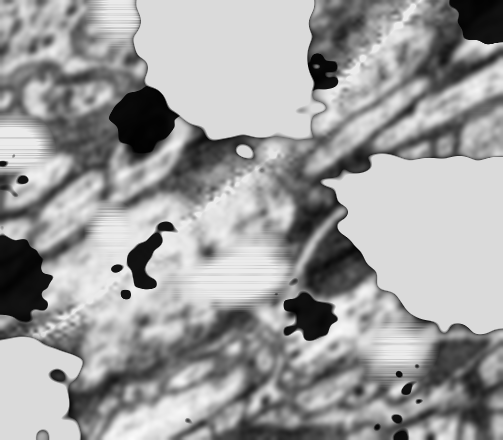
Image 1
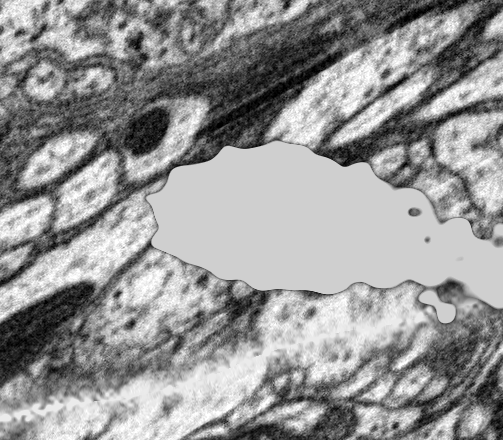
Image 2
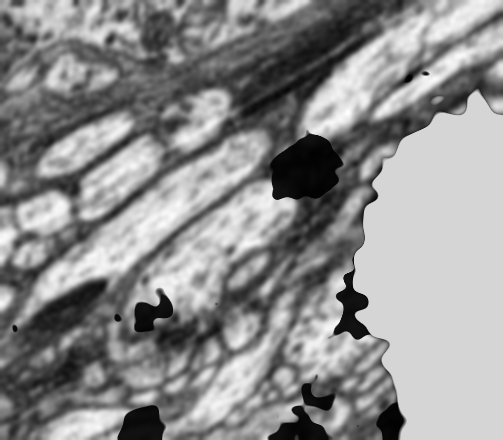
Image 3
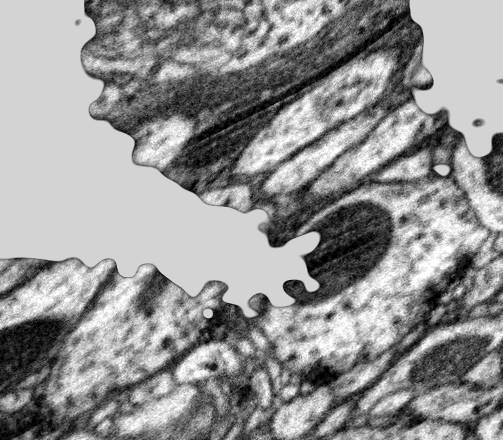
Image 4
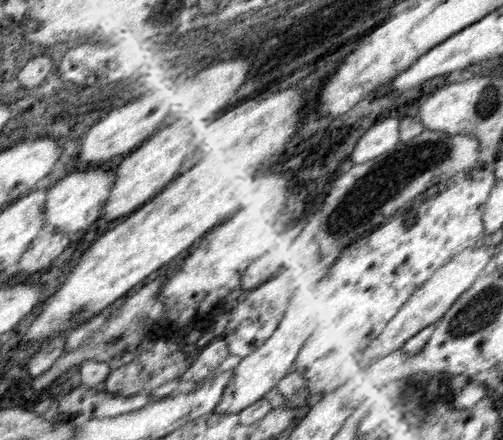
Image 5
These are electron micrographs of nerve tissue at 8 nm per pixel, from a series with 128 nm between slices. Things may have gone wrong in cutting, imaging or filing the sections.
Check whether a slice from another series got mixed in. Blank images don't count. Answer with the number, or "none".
none

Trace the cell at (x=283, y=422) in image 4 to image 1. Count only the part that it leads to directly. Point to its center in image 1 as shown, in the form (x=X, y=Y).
(x=319, y=396)

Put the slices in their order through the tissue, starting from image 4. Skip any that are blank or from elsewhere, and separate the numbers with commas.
4, 1, 2, 3, 5

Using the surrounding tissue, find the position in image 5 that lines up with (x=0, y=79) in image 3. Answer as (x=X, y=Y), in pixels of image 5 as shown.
(x=6, y=82)

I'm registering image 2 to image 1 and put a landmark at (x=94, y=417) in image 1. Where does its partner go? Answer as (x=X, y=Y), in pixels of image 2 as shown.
(x=96, y=417)

